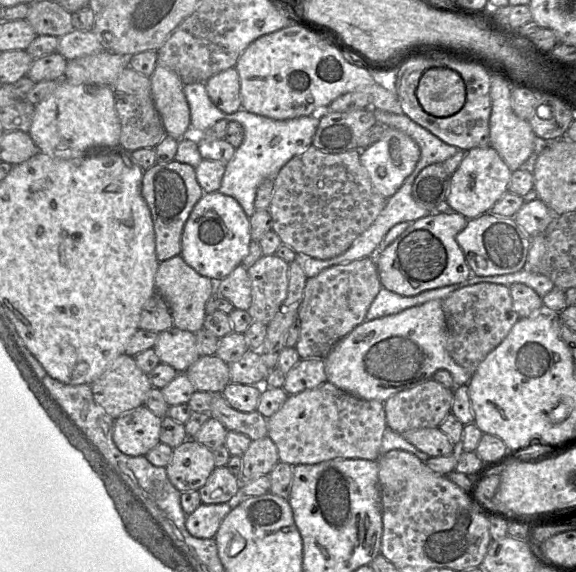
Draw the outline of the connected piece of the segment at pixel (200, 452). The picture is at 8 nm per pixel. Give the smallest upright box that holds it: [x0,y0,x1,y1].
[165,439,215,492]

